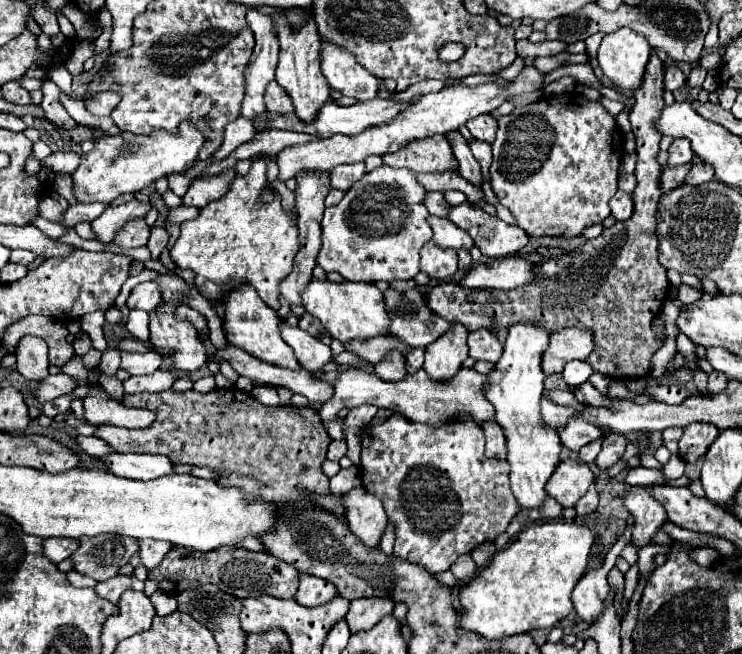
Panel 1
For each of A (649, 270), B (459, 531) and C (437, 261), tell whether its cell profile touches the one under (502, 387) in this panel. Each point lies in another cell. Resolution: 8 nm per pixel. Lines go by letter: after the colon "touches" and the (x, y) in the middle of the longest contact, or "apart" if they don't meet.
A: touches (541, 327)
B: touches (510, 485)
C: apart

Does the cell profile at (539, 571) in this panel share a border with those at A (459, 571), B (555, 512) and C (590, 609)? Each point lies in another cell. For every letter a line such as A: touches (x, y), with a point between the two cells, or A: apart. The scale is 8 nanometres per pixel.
A: touches (472, 577)
B: touches (548, 520)
C: touches (573, 589)

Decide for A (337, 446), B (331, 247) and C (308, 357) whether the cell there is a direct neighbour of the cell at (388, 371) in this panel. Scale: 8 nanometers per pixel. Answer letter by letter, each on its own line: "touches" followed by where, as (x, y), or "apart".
A: apart
B: apart
C: apart

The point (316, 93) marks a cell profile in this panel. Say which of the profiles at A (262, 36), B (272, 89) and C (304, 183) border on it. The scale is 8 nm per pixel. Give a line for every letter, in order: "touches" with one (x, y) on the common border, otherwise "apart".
A: touches (278, 45)
B: touches (286, 93)
C: apart

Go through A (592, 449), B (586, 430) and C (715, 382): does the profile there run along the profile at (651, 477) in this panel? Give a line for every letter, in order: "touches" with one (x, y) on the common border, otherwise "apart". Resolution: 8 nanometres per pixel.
A: apart
B: apart
C: apart

